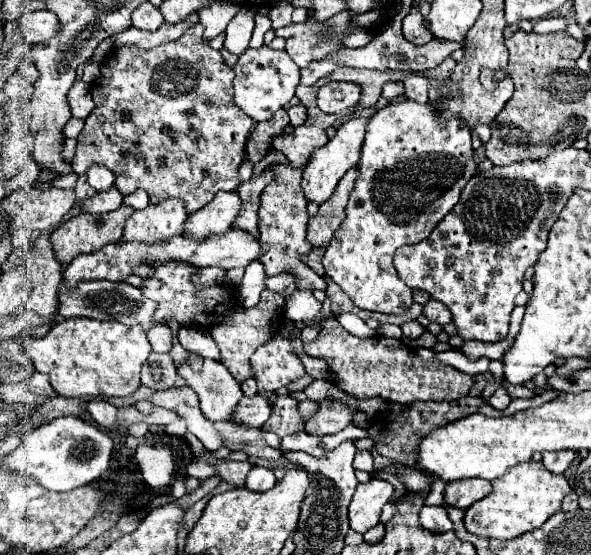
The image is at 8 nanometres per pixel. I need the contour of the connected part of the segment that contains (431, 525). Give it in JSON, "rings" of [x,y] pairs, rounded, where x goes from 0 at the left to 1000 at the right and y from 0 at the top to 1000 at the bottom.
{"rings":[[[717,912],[711,923],[711,944],[728,959],[761,959],[765,941],[751,912]]]}

